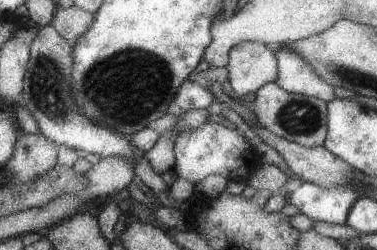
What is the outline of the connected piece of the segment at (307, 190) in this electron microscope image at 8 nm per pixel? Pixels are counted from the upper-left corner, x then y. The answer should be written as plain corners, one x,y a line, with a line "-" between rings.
304,182
301,187
287,195
287,203
295,205
303,215
315,221
343,225
348,219
352,205
360,199
354,187
321,187

